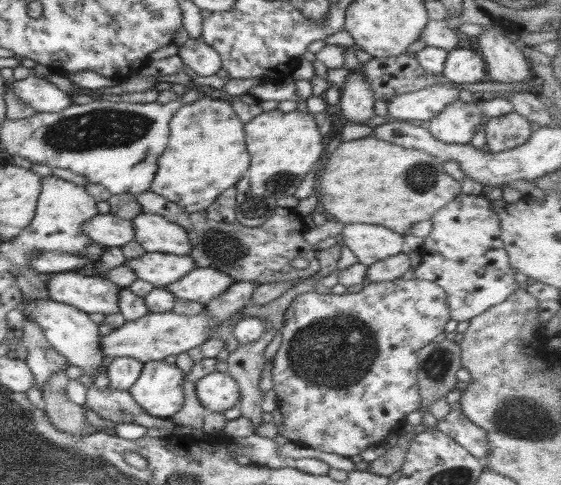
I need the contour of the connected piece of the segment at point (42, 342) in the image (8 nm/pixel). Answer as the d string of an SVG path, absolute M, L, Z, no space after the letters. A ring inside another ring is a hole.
M26 315L22 330L23 335L20 339L28 351L24 362L35 378L35 387L42 389L53 374L61 372L62 369L66 370L70 363L49 345L40 327Z

